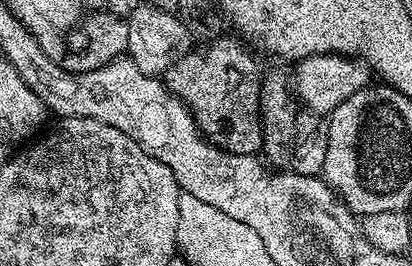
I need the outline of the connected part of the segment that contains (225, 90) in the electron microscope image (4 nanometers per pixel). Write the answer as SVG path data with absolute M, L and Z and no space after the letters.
M227 38L210 40L200 46L203 47L200 51L188 51L181 61L173 61L161 78L163 84L190 109L199 131L208 141L229 153L258 156L263 149L259 102L264 72L259 71L256 52L246 42Z

